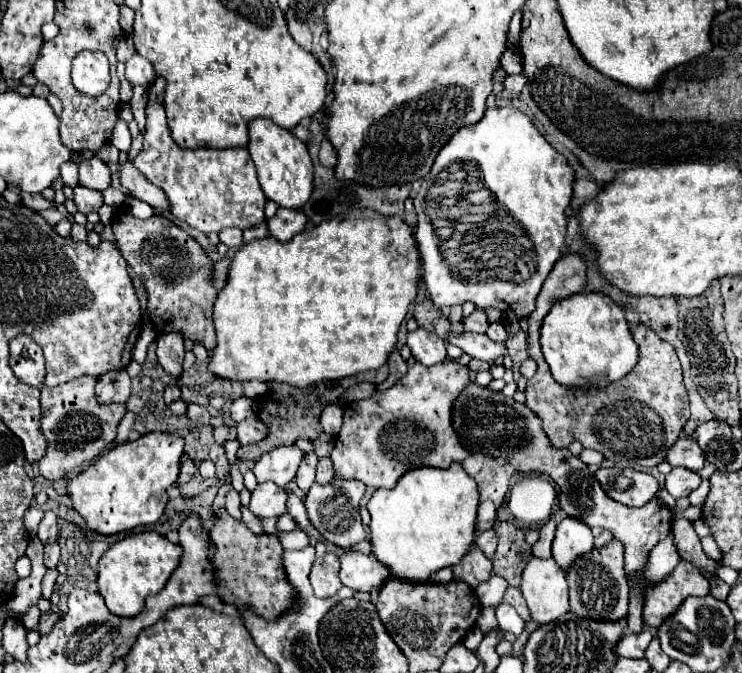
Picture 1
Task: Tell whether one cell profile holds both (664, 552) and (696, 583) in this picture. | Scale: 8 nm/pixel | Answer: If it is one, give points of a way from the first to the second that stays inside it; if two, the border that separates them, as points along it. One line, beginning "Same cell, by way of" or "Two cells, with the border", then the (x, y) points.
Two cells, with the border (643, 622), (642, 594), (644, 588), (657, 584), (672, 573), (681, 558)

